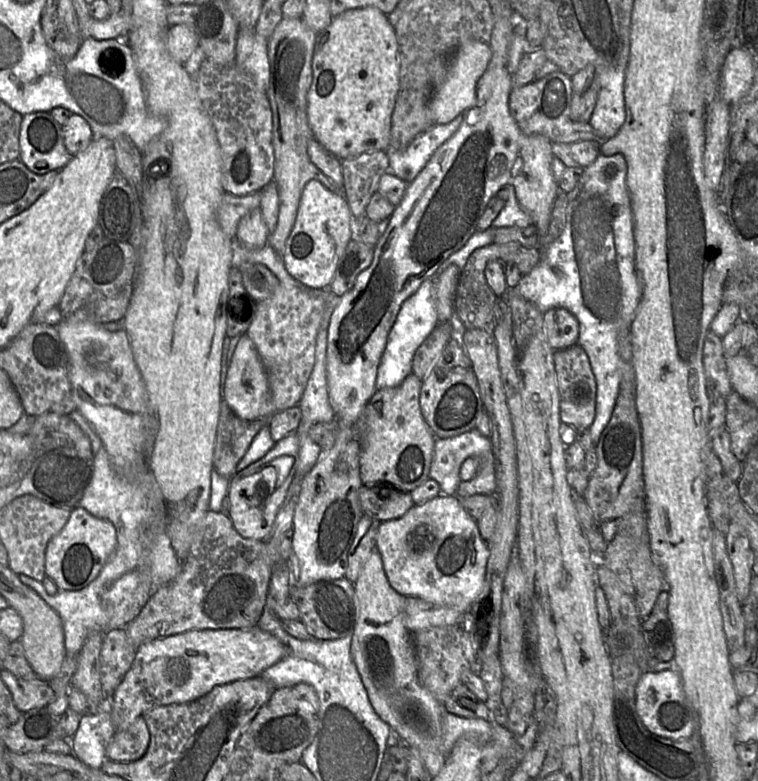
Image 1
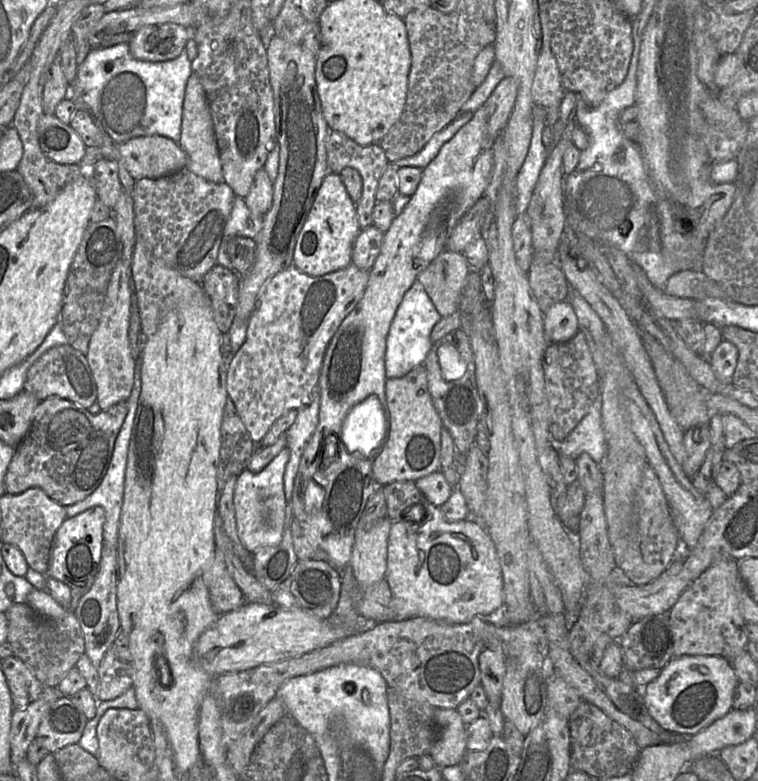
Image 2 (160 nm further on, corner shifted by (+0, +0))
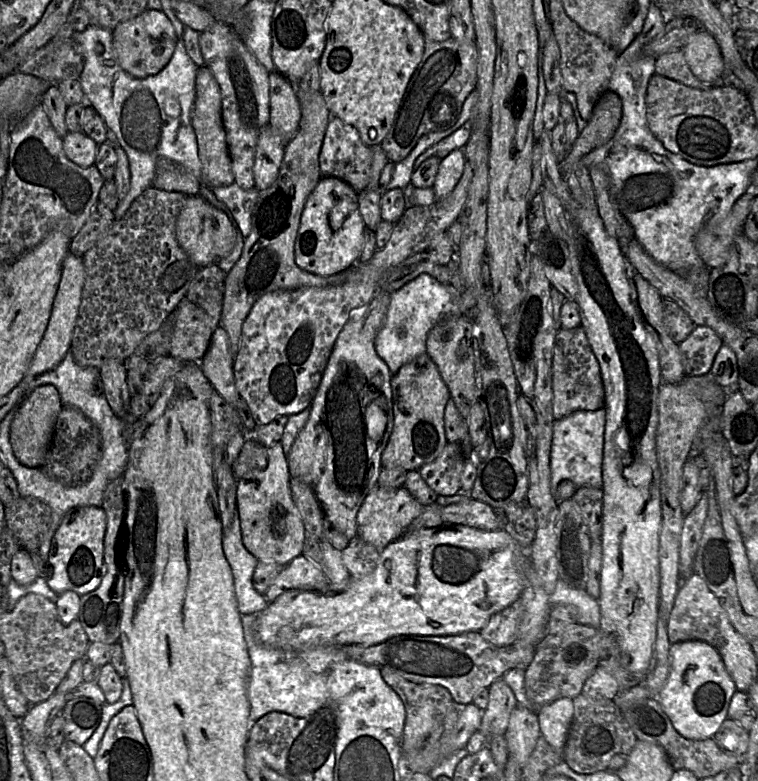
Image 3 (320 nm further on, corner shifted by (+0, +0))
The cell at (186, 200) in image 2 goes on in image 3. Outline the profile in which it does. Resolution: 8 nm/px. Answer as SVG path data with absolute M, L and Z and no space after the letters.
M148 187L138 195L120 219L83 256L85 283L70 351L81 367L99 369L108 359L127 360L146 336L157 330L173 313L195 277L198 267L179 245L176 221L187 195Z

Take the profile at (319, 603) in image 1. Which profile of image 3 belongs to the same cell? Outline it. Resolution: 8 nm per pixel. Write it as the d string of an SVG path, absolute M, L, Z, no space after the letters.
M300 555L282 569L264 596L270 604L295 589L326 592L330 589L330 583L319 567Z

